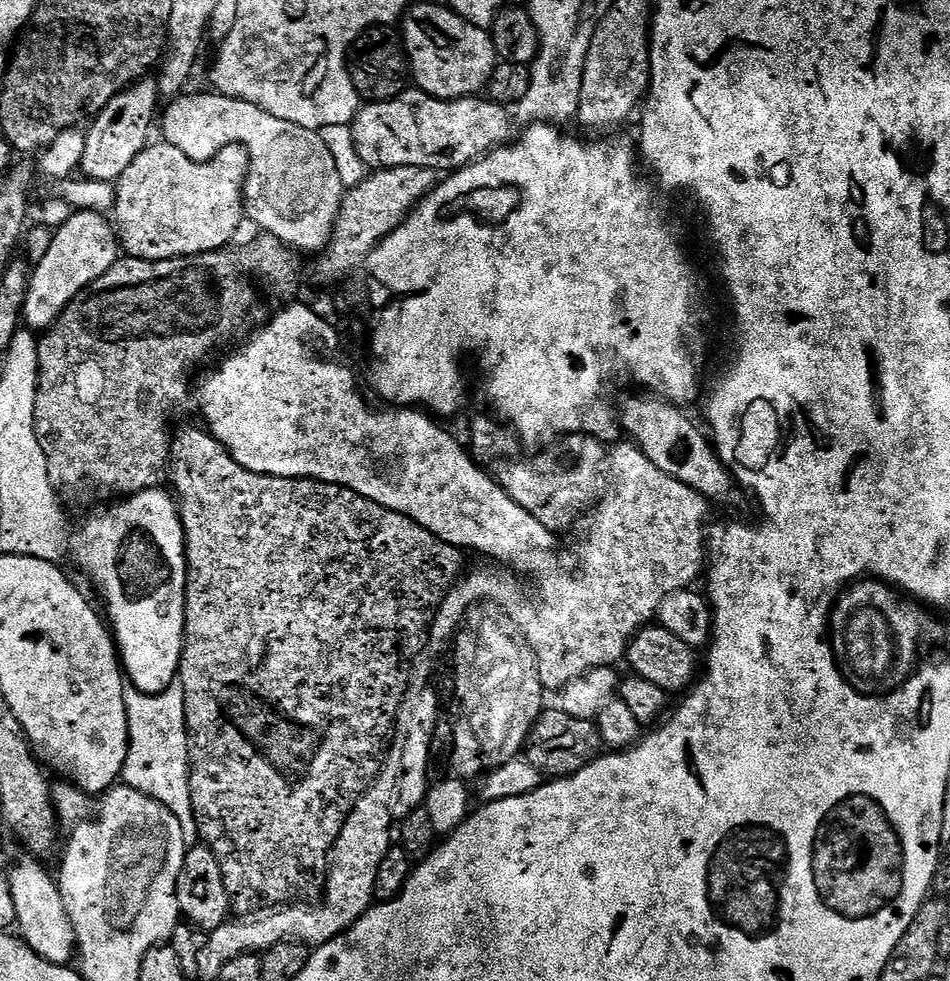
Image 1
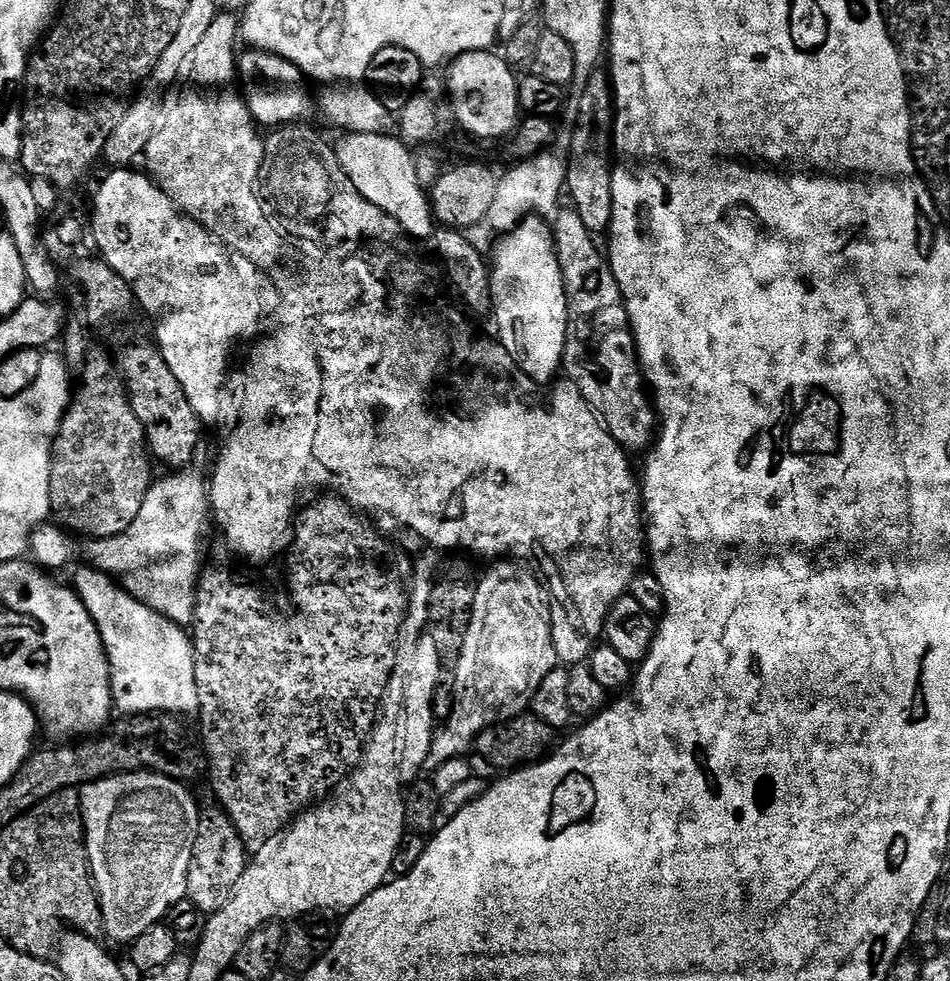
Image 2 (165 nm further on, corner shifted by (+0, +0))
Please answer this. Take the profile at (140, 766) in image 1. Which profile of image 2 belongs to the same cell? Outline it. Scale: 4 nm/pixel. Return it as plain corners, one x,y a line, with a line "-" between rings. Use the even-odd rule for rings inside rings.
84,566
77,574
74,591
96,624
104,643
112,683
112,702
121,717
175,714
184,718
187,712
195,713
199,709
198,686
194,678
196,656
192,652
192,637
183,627
136,601
115,579
91,566

